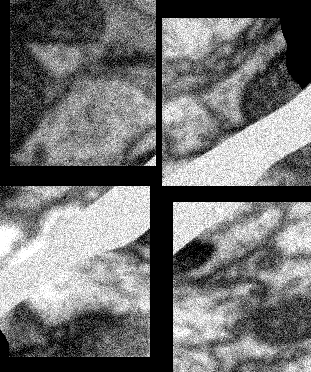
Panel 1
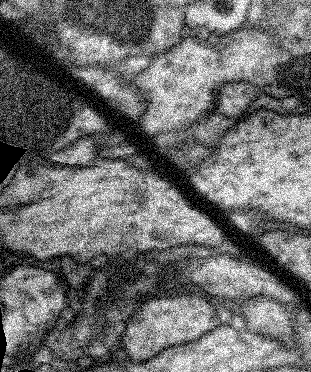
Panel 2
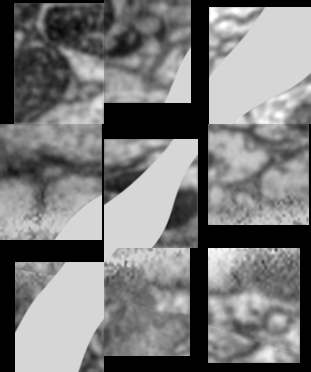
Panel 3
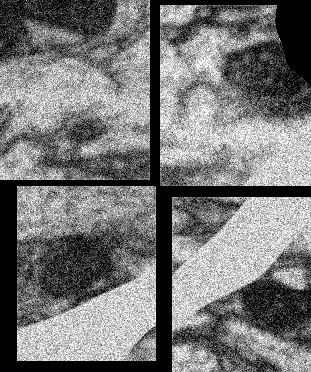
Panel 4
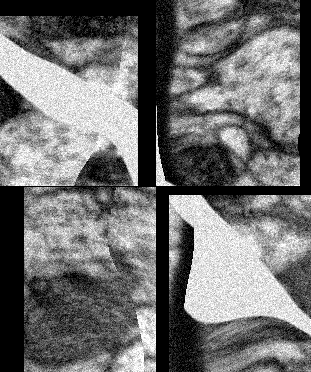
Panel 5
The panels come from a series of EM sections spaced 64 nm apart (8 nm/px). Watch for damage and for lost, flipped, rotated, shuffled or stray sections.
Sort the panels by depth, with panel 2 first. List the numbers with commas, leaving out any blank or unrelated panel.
2, 4, 5, 1, 3

